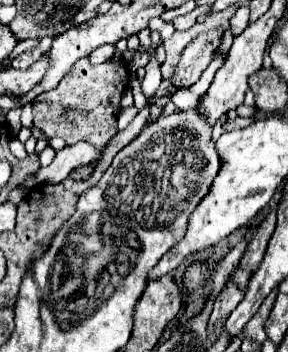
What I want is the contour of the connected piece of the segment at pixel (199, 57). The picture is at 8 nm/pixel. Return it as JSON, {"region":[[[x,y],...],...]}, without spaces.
{"region":[[[210,30],[200,34],[194,42],[190,42],[184,48],[184,54],[180,58],[180,64],[176,68],[176,74],[172,78],[172,82],[164,80],[160,84],[160,90],[156,92],[156,96],[168,96],[174,88],[182,88],[182,86],[192,86],[194,82],[198,82],[200,74],[206,70],[206,66],[212,60],[212,52],[214,48],[220,44],[220,30]]]}

